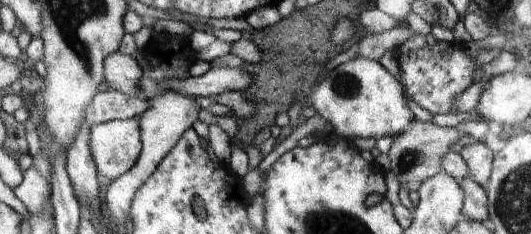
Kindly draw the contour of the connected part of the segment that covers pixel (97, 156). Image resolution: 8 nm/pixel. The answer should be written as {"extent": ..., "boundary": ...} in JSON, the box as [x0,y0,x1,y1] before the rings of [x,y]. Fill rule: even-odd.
{"extent":[90,118,140,181],"boundary":[[[138,118],[111,120],[90,125],[90,152],[97,174],[111,181],[128,172],[140,156],[140,124]]]}

